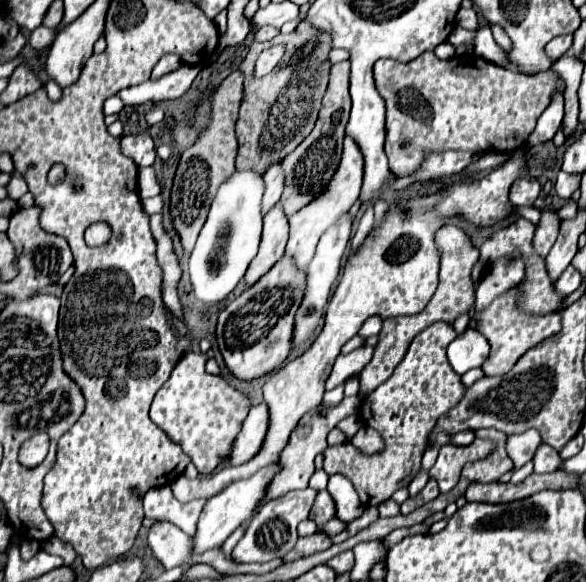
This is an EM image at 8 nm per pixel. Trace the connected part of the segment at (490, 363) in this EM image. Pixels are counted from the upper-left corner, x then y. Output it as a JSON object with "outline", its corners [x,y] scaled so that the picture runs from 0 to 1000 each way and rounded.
{"outline":[[[874,497],[863,507],[853,507],[850,514],[843,514],[823,538],[812,541],[812,548],[819,552],[816,569],[836,586],[836,596],[840,596],[840,607],[833,610],[829,624],[823,627],[823,634],[833,648],[867,641],[877,631],[877,624],[887,617],[887,610],[894,610],[904,596],[925,589],[932,579],[956,569],[956,541],[952,538],[918,545],[918,541],[901,541],[901,538],[884,534]]]}

